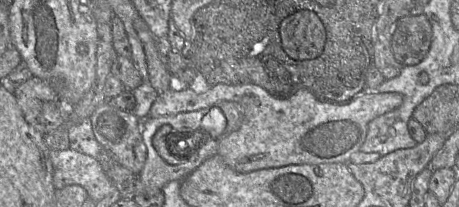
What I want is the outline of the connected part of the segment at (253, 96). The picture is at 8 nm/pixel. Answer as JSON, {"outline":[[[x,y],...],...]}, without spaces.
{"outline":[[[172,78],[171,89],[161,93],[154,101],[149,117],[171,116],[184,112],[192,112],[209,108],[212,113],[217,111],[222,102],[234,102],[241,105],[242,121],[232,132],[225,133],[219,139],[217,155],[234,171],[249,173],[268,168],[280,168],[287,165],[349,163],[352,154],[360,151],[365,141],[368,124],[375,118],[398,108],[403,96],[396,92],[362,93],[347,103],[319,101],[309,90],[300,90],[289,98],[277,98],[265,89],[254,84],[227,85],[218,84],[206,92],[196,93]]]}

